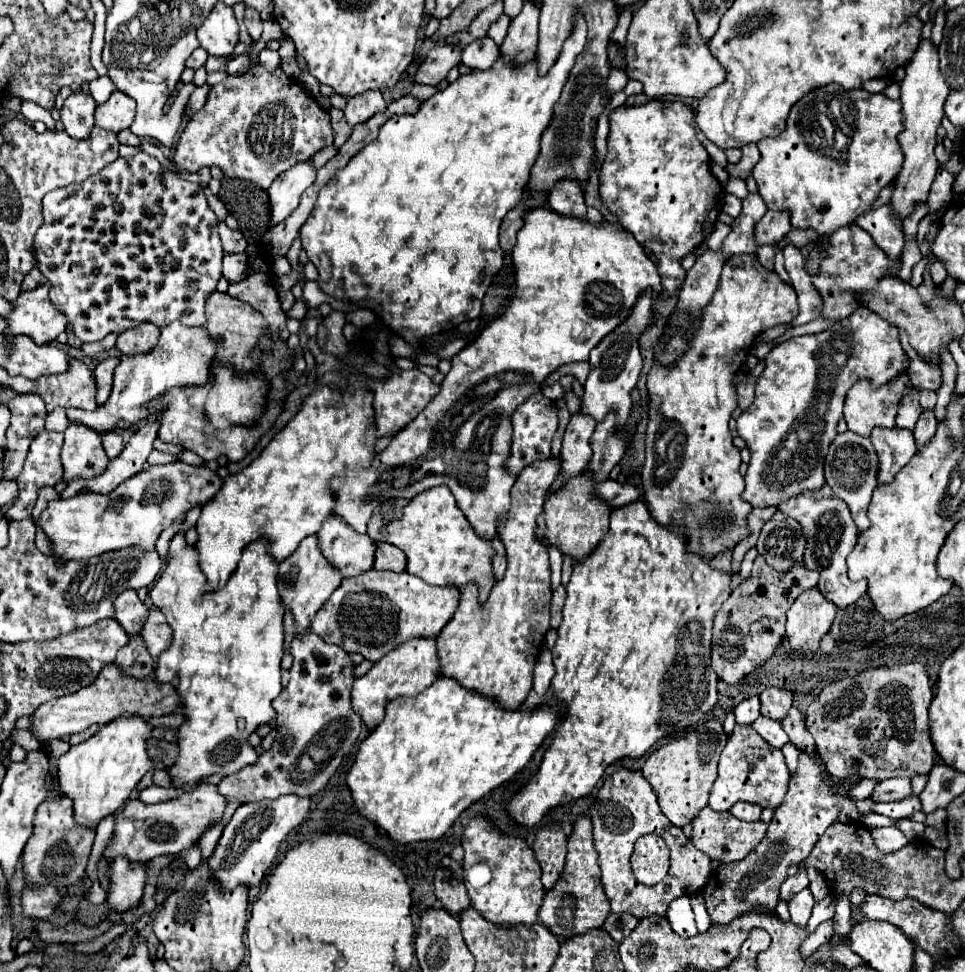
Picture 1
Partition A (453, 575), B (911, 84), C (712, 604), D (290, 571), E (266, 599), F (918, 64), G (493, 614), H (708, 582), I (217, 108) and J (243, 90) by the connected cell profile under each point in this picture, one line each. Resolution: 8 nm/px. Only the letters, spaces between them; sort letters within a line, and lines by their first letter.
A
B F
C H
D
E
G
I J

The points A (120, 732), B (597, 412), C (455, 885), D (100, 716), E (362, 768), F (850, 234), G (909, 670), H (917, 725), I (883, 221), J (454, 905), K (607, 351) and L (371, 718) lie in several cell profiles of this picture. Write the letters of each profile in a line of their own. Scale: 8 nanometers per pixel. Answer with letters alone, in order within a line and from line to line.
A
B K
C J
D
E
F
G H
I
L

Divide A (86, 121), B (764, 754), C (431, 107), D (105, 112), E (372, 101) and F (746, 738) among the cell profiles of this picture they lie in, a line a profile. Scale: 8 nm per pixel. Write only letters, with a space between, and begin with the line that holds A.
A
B F
C
D
E

